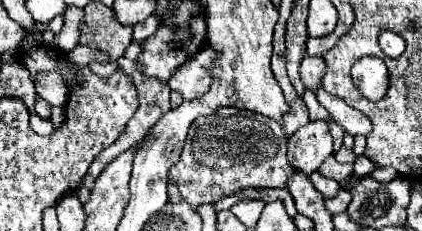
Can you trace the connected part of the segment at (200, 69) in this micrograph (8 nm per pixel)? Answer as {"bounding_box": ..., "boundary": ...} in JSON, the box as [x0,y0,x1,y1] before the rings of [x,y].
{"bounding_box":[169,47,217,101],"boundary":[[[203,47],[197,55],[189,59],[189,63],[183,63],[183,67],[177,69],[169,77],[169,87],[173,91],[179,91],[185,101],[193,101],[209,91],[211,77],[213,77],[213,61],[217,61],[217,53],[211,47]]]}

